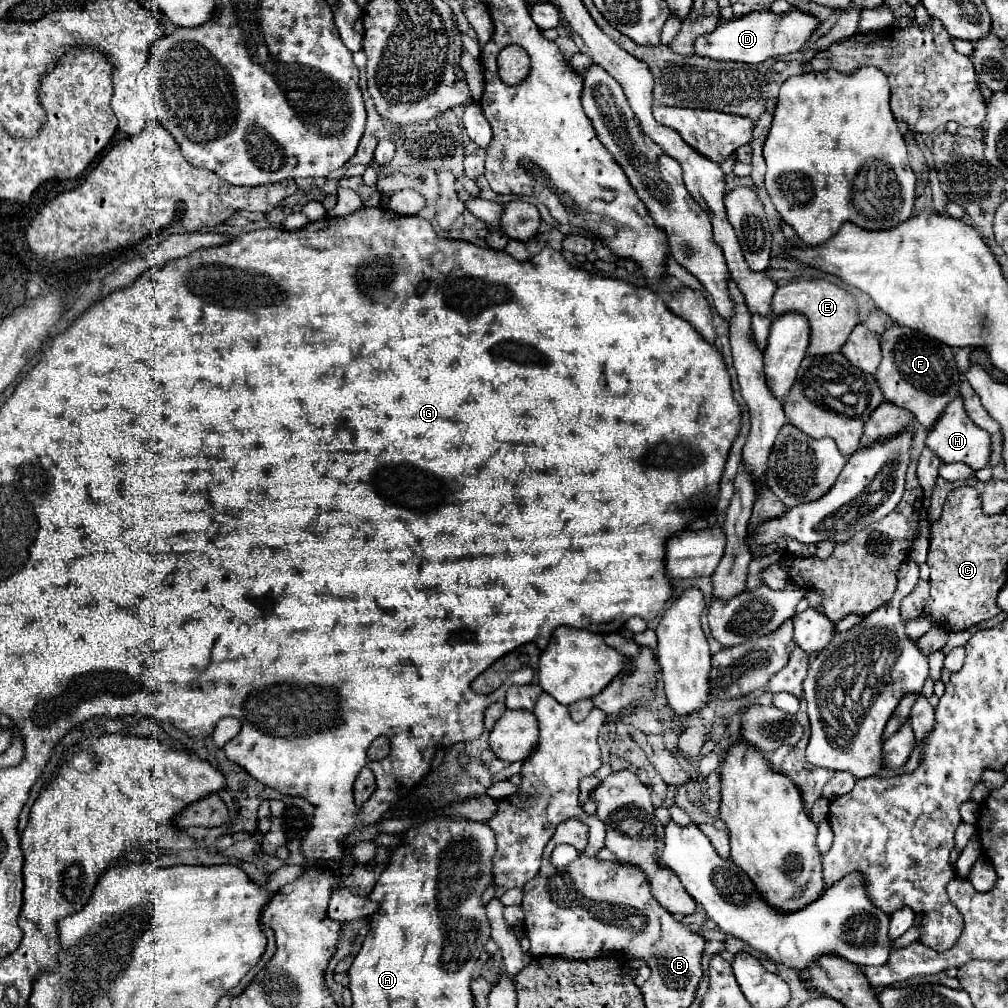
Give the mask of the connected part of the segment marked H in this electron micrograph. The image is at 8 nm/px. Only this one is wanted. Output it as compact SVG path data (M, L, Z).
M960 396L954 398L942 412L942 416L934 422L932 430L928 432L928 440L926 446L936 452L936 456L950 464L950 462L964 462L972 468L984 468L988 464L988 456L990 456L990 434L982 428L978 428L964 412Z

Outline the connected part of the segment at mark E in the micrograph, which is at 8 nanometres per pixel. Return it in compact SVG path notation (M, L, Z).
M802 280L802 282L792 282L792 284L778 288L772 300L772 316L778 318L788 312L798 312L808 318L810 322L808 354L810 356L838 352L842 344L846 342L850 330L860 322L854 296L826 280Z

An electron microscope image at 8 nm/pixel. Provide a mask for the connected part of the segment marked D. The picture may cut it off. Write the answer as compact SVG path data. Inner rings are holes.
M770 10L750 12L742 18L722 22L714 32L696 38L694 52L696 52L696 56L710 58L710 60L722 60L722 62L732 60L732 62L744 62L744 64L760 64L766 58L782 58L790 52L800 50L818 26L820 26L820 22L816 18L812 18L810 14L804 14L800 10L792 10L784 16L778 16Z

